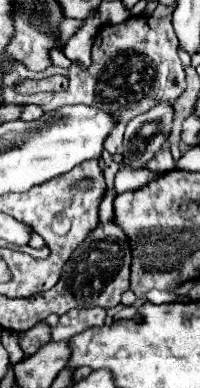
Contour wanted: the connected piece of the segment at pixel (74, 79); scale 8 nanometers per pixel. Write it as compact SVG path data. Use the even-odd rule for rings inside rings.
M130 16L120 24L104 26L92 46L92 64L88 68L80 68L76 62L70 68L50 66L42 74L64 74L70 80L70 86L64 92L40 92L32 94L32 102L40 104L44 112L56 110L64 104L90 104L96 108L104 108L118 116L120 124L106 138L104 148L110 154L122 152L122 134L124 126L142 112L148 112L158 102L170 102L184 92L184 68L178 58L178 40L172 28L170 18L156 20L154 16ZM102 70L104 70L104 86L102 86Z

